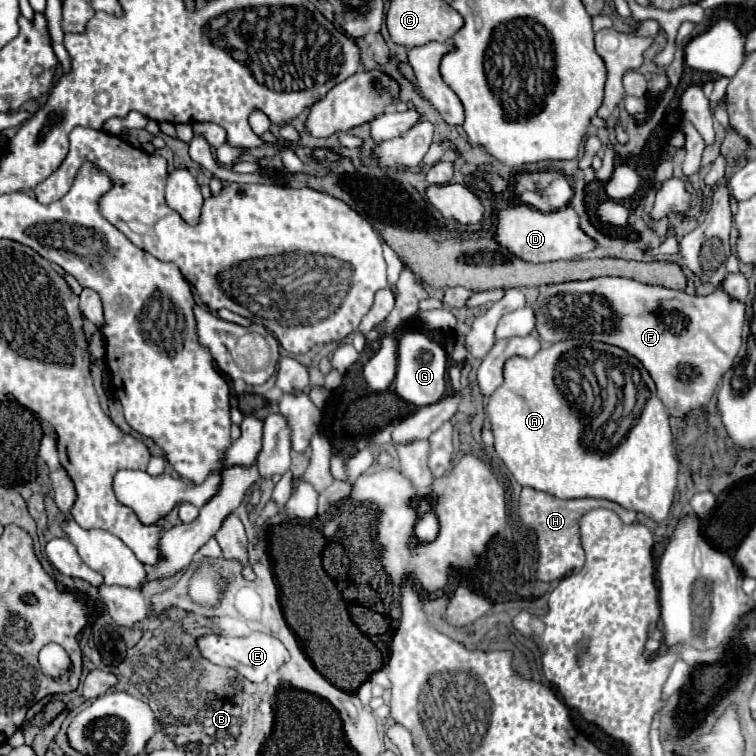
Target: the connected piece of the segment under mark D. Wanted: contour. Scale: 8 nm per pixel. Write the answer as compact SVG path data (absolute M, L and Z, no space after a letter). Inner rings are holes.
M509 205L497 213L497 235L495 239L507 247L515 257L523 261L559 261L559 259L575 259L585 255L597 247L597 241L591 239L579 225L577 211L567 205L563 209L543 213L537 209L529 209L527 205Z

